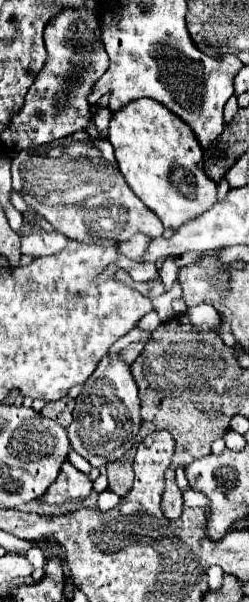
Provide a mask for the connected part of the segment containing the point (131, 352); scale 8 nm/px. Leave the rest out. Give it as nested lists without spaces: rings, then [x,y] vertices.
[[[129,343],[123,351],[121,351],[121,355],[123,355],[123,359],[131,365],[137,357],[139,357],[139,353],[141,353],[141,349],[143,349],[143,343]]]

